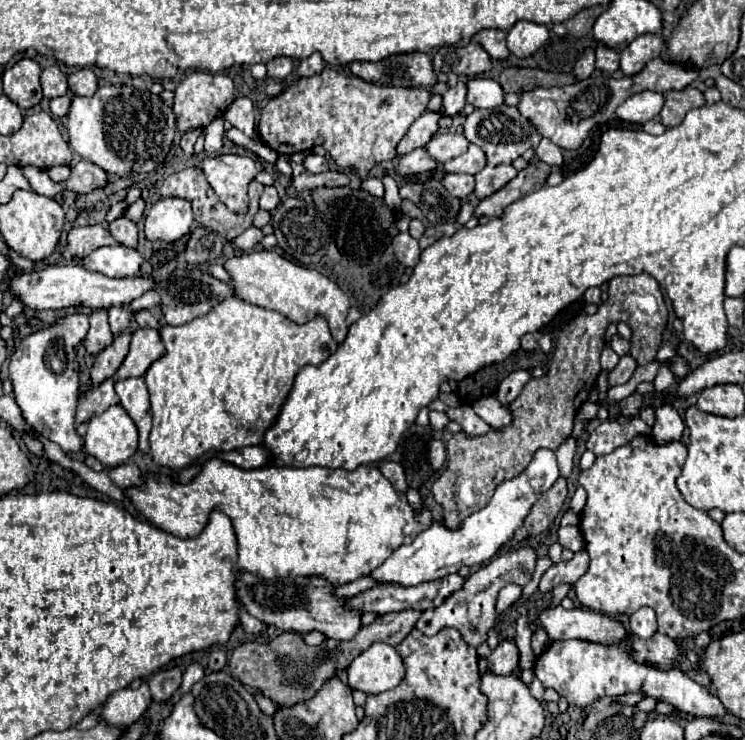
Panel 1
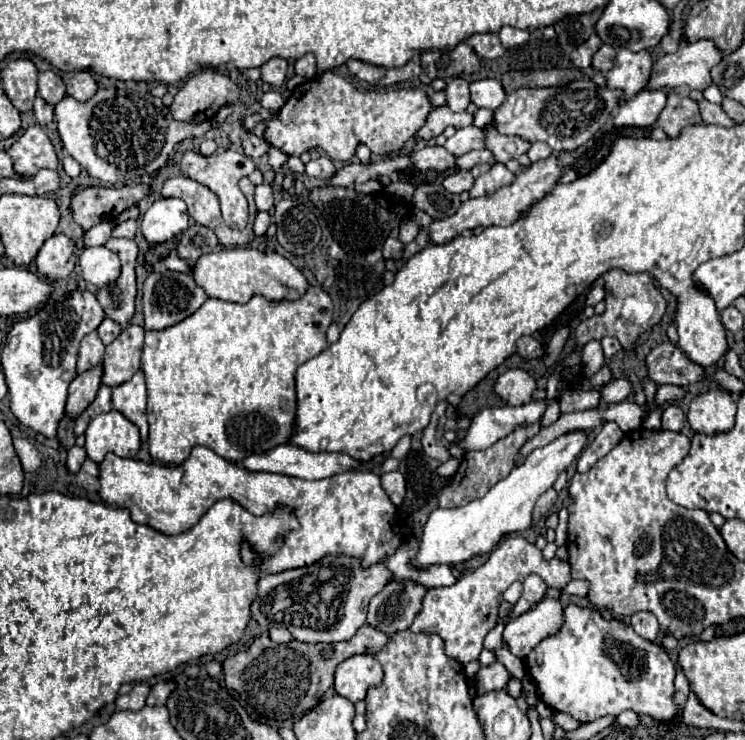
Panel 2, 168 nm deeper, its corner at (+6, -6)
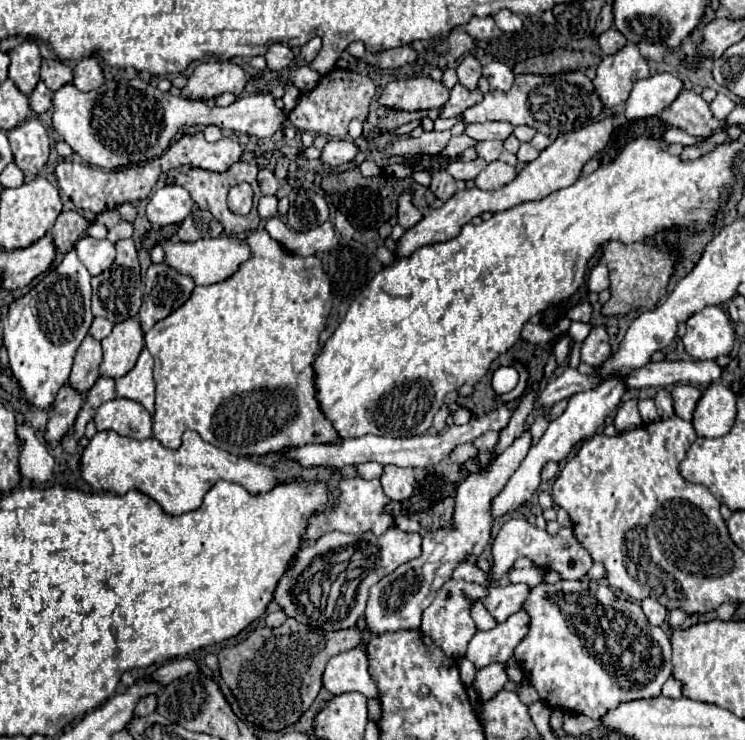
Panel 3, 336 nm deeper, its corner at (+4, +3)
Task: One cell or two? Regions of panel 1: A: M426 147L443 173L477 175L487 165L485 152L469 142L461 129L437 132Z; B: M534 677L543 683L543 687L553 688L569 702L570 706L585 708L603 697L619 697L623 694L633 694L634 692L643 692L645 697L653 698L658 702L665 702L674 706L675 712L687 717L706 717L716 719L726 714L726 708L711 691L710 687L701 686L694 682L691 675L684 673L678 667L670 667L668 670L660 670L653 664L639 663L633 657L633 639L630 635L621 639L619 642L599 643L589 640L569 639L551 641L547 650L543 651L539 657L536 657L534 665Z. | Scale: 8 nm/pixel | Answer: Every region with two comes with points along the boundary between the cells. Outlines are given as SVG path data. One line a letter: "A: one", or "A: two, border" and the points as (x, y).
A: two, border (472, 143), (466, 150), (451, 157), (440, 167)
B: one

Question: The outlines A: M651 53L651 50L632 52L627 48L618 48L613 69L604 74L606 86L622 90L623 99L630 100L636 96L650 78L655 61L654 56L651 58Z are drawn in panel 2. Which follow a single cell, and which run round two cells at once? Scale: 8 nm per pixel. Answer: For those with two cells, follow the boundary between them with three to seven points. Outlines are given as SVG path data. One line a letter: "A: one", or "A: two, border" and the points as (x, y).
A: one

